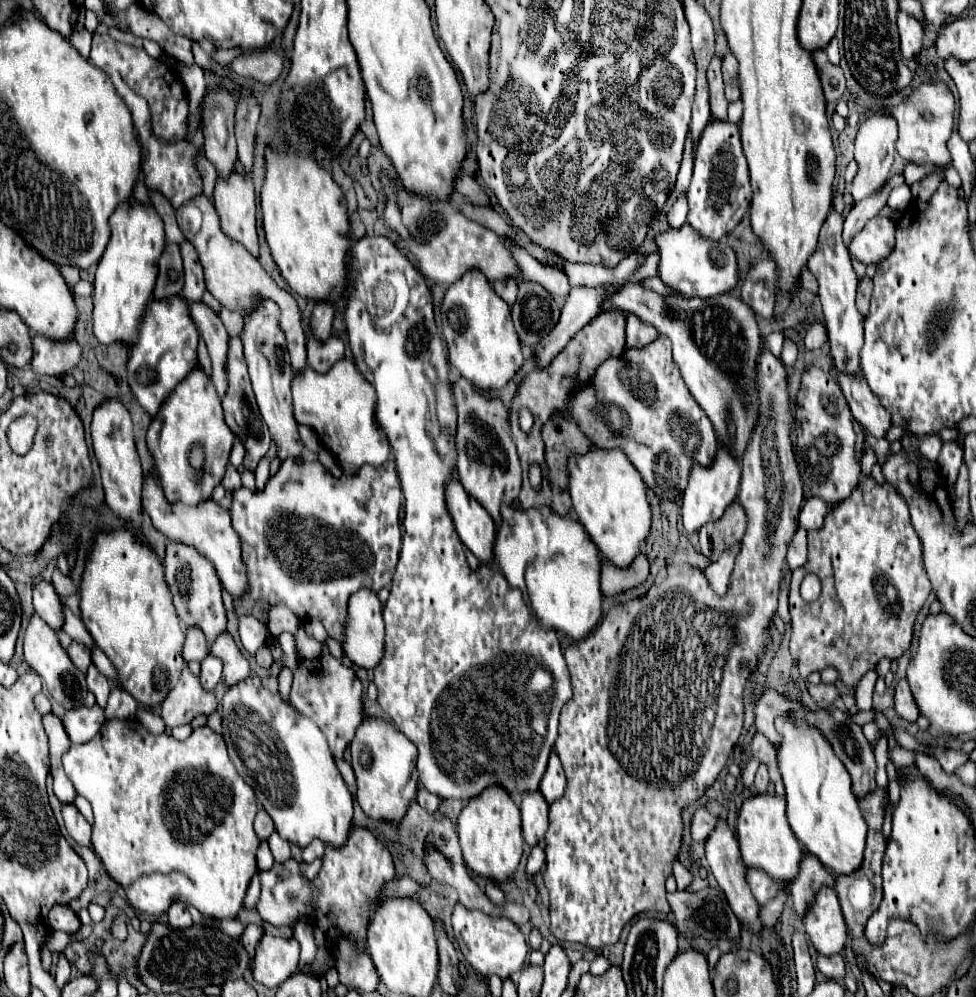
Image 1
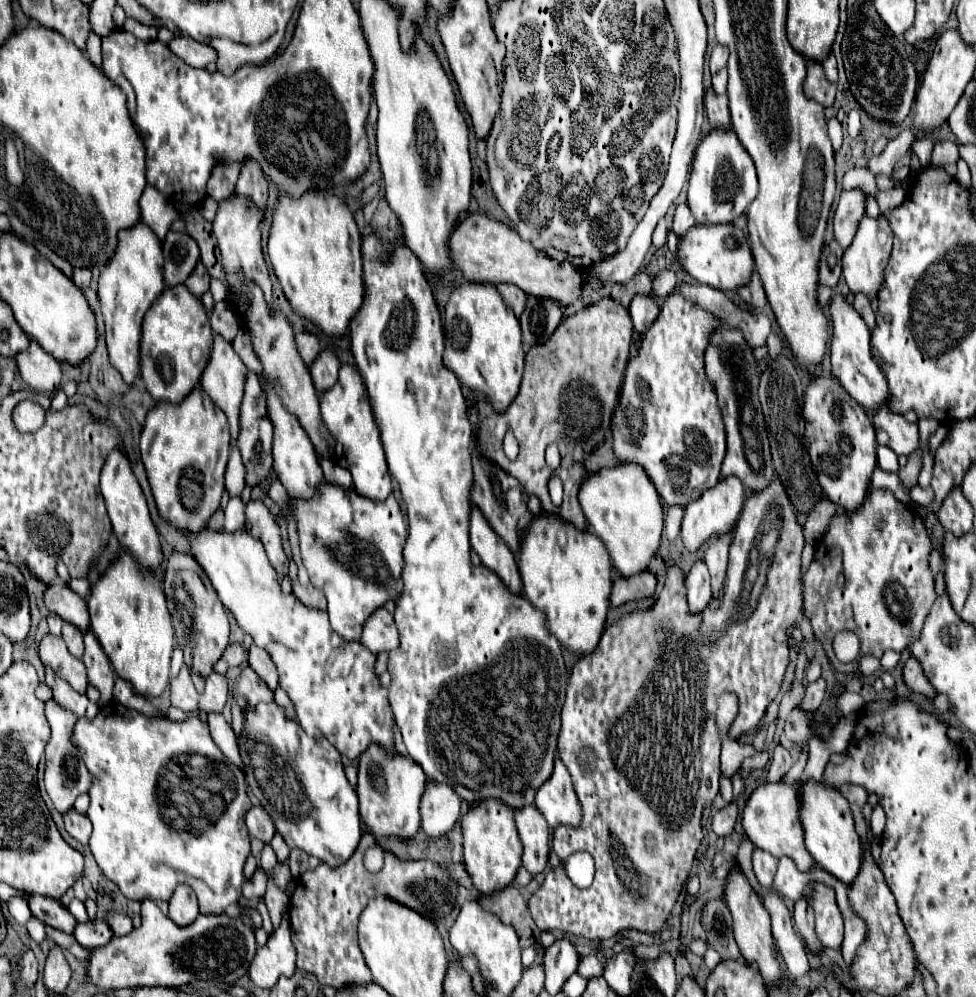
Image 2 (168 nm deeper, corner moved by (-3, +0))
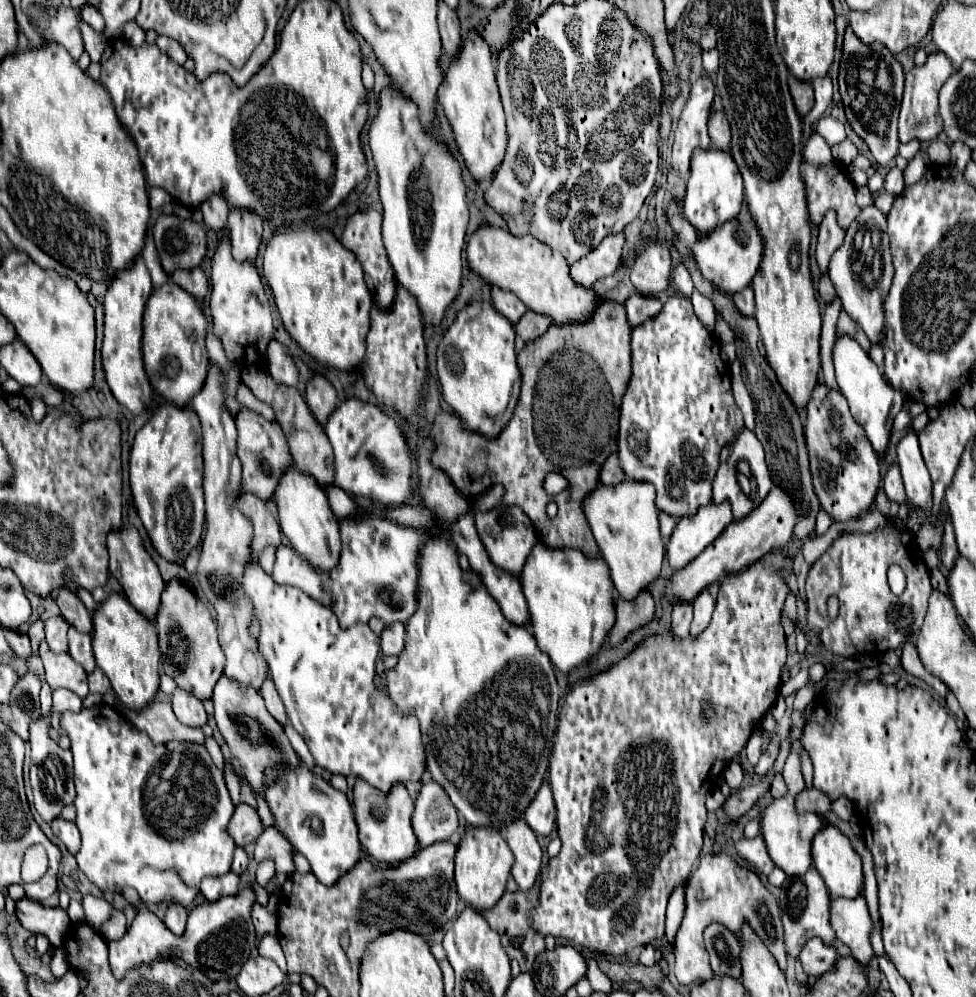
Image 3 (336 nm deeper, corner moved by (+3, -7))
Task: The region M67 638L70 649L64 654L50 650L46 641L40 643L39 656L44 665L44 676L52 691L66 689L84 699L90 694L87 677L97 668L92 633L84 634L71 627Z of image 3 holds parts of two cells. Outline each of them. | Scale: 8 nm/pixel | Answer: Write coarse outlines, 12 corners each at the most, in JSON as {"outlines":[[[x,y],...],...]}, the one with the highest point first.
{"outlines":[[[71,627],[67,632],[70,656],[88,675],[97,668],[92,633]],[[39,646],[48,686],[84,699],[88,674],[70,656]]]}

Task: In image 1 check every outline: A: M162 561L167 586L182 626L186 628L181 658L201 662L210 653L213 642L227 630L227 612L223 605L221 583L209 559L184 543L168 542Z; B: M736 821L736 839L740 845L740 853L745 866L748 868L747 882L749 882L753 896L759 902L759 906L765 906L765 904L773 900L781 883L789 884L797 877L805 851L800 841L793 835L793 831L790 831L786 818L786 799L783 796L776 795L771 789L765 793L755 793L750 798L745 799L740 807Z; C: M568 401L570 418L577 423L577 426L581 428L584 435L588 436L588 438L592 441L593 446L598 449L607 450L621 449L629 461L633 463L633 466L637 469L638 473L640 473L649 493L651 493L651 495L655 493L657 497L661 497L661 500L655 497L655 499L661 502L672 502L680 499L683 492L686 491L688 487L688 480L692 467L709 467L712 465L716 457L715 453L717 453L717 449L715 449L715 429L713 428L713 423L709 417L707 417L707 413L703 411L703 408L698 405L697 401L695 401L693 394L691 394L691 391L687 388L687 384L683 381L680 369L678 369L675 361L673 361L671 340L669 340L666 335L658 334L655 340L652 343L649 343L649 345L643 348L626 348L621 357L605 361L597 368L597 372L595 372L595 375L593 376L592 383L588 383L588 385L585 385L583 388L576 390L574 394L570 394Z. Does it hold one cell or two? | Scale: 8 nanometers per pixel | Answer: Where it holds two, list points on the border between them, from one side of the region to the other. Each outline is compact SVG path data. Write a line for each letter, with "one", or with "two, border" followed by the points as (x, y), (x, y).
A: two, border (186, 628), (196, 626), (202, 632), (204, 641), (209, 648)
B: two, border (748, 868), (756, 866), (780, 883)
C: one

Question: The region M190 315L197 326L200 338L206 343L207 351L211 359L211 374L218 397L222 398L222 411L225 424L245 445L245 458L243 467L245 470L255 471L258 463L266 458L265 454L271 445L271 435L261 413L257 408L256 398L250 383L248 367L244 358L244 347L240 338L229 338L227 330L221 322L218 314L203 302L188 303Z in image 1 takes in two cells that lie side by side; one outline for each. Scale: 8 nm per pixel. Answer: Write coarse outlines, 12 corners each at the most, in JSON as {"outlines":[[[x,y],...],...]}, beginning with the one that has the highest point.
{"outlines":[[[188,303],[211,359],[218,397],[228,389],[230,338],[218,314]],[[230,338],[225,424],[245,445],[245,470],[271,435],[250,383],[240,338]]]}

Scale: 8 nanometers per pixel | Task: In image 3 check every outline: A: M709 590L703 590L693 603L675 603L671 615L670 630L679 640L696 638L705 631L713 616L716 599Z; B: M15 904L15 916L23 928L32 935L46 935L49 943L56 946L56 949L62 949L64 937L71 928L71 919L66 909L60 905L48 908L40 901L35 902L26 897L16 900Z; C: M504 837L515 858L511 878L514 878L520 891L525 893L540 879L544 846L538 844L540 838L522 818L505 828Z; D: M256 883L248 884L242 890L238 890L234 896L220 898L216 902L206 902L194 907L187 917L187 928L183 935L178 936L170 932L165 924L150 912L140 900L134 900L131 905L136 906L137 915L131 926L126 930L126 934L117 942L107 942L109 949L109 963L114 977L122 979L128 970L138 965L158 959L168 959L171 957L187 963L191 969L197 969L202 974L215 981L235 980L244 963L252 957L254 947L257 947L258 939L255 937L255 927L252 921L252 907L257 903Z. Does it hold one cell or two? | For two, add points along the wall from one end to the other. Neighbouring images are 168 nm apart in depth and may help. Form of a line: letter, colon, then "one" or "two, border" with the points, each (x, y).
A: two, border (693, 603), (692, 618), (688, 630), (689, 636)
B: one
C: one
D: one

